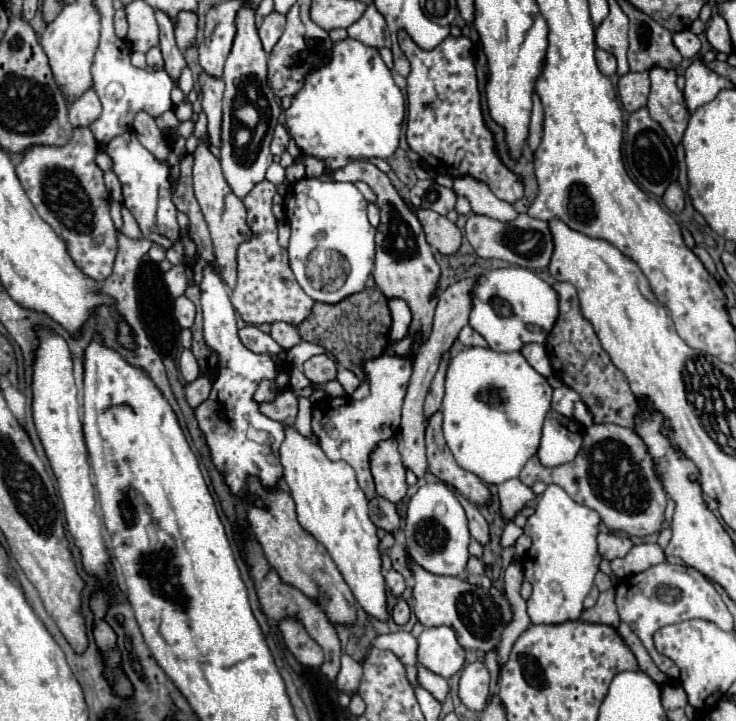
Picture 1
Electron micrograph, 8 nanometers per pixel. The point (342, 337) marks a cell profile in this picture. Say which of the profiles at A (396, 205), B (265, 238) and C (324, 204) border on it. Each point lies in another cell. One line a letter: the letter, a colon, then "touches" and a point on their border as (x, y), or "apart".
A: touches (383, 293)
B: touches (306, 317)
C: touches (341, 299)

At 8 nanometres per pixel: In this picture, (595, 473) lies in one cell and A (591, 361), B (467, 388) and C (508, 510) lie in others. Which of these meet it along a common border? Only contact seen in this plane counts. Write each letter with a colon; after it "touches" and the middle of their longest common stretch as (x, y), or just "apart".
A: touches (615, 424)
B: touches (524, 465)
C: touches (523, 483)

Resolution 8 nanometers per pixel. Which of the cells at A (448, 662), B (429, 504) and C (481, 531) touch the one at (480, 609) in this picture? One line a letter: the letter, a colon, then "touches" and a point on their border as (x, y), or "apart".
A: touches (454, 631)
B: touches (435, 573)
C: apart

